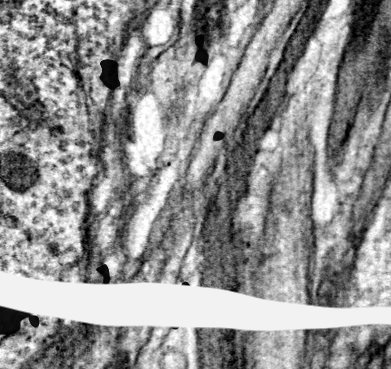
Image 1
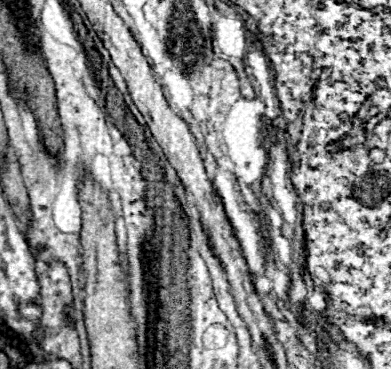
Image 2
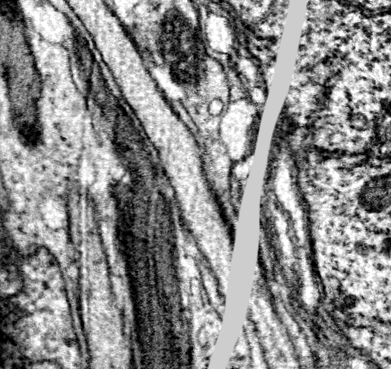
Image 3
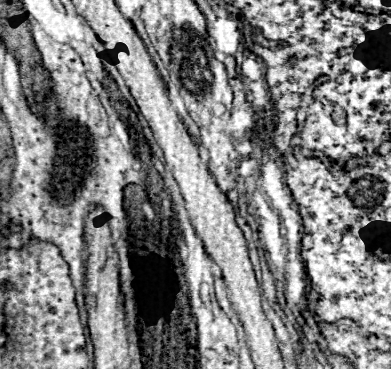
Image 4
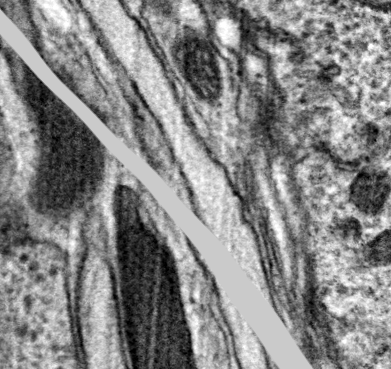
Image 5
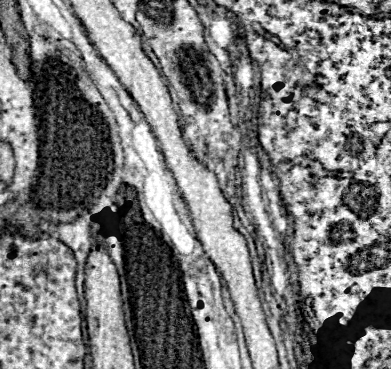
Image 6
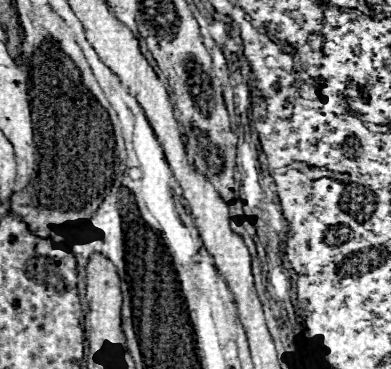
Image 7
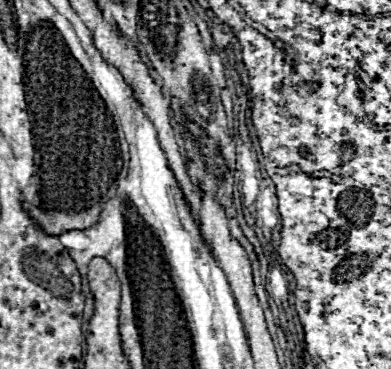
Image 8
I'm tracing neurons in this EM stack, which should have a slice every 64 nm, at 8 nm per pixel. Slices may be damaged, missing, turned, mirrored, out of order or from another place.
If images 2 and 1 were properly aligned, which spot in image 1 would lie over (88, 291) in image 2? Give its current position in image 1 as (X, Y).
(303, 280)

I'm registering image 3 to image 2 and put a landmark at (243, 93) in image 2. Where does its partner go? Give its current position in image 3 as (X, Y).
(238, 92)

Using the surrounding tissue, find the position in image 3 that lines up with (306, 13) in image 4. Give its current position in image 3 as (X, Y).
(313, 14)

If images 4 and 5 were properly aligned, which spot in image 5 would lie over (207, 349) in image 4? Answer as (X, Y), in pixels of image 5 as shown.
(198, 356)

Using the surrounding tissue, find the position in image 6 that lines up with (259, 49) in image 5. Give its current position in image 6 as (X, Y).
(254, 53)

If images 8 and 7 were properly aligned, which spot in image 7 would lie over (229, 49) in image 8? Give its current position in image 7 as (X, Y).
(229, 49)

